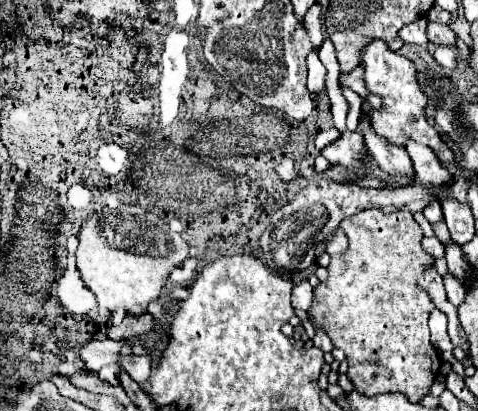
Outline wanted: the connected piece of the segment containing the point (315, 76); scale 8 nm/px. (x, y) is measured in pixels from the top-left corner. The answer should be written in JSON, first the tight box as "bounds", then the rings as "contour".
{"bounds":[307,46,327,94],"contour":[[[313,46],[313,52],[307,56],[307,88],[309,88],[311,94],[319,94],[325,88],[325,74],[327,74],[327,70],[325,70],[323,62],[319,60],[317,52],[319,50]]]}

